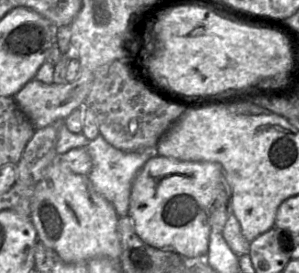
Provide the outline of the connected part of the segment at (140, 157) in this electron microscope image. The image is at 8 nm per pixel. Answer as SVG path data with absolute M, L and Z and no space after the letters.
M99 134L88 143L86 149L92 160L92 169L87 176L88 179L95 190L113 205L118 217L127 216L133 181L144 164L157 155L156 147L138 152L123 152L111 146Z

